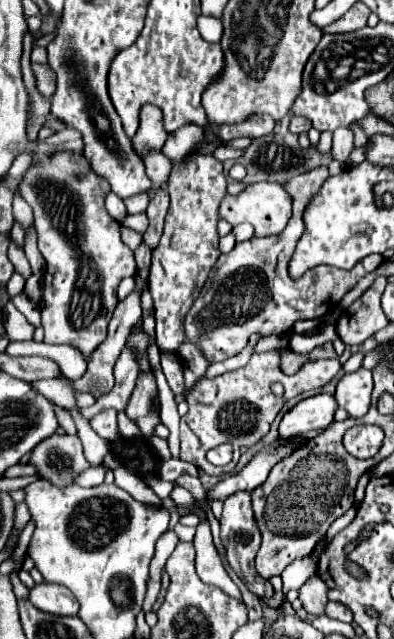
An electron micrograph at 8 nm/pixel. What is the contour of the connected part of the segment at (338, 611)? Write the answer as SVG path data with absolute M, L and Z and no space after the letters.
M328 602L328 606L326 606L326 616L330 616L330 618L336 618L336 620L340 620L340 622L352 622L352 612L350 612L350 608L346 608L344 604L338 604L338 602Z

